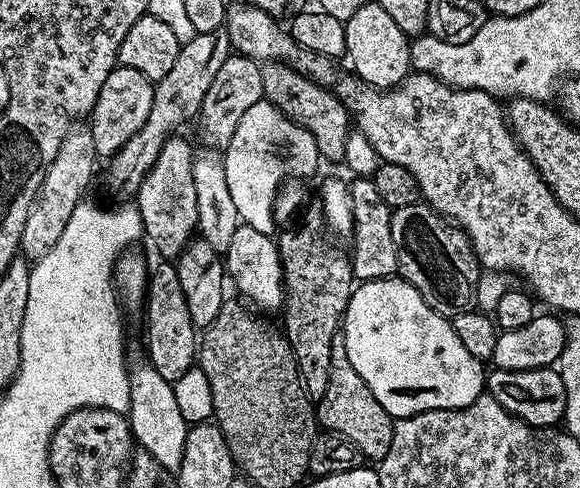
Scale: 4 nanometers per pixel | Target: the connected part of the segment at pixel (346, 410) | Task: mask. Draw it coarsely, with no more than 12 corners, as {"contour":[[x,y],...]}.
{"contour":[[331,340],[315,417],[370,463],[391,448],[395,419]]}

